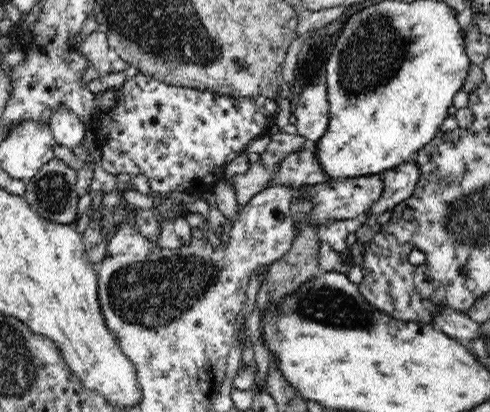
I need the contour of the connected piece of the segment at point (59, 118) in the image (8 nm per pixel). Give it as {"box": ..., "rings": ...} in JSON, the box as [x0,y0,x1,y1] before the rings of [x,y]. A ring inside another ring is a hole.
{"box":[47,106,86,150],"rings":[[[65,106],[58,108],[47,124],[52,131],[52,136],[58,145],[72,150],[78,143],[84,140],[86,131],[85,122],[78,115],[67,110]]]}

